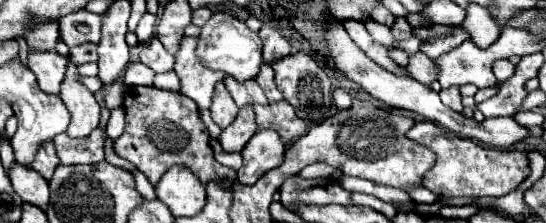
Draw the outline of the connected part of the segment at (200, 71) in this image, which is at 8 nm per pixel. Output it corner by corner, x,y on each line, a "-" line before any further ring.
183,36
179,52
175,54
175,72
181,80
181,92
189,96
203,110
211,106
213,88
219,80
225,78
225,74
201,66
199,58
195,56
195,46
197,38

